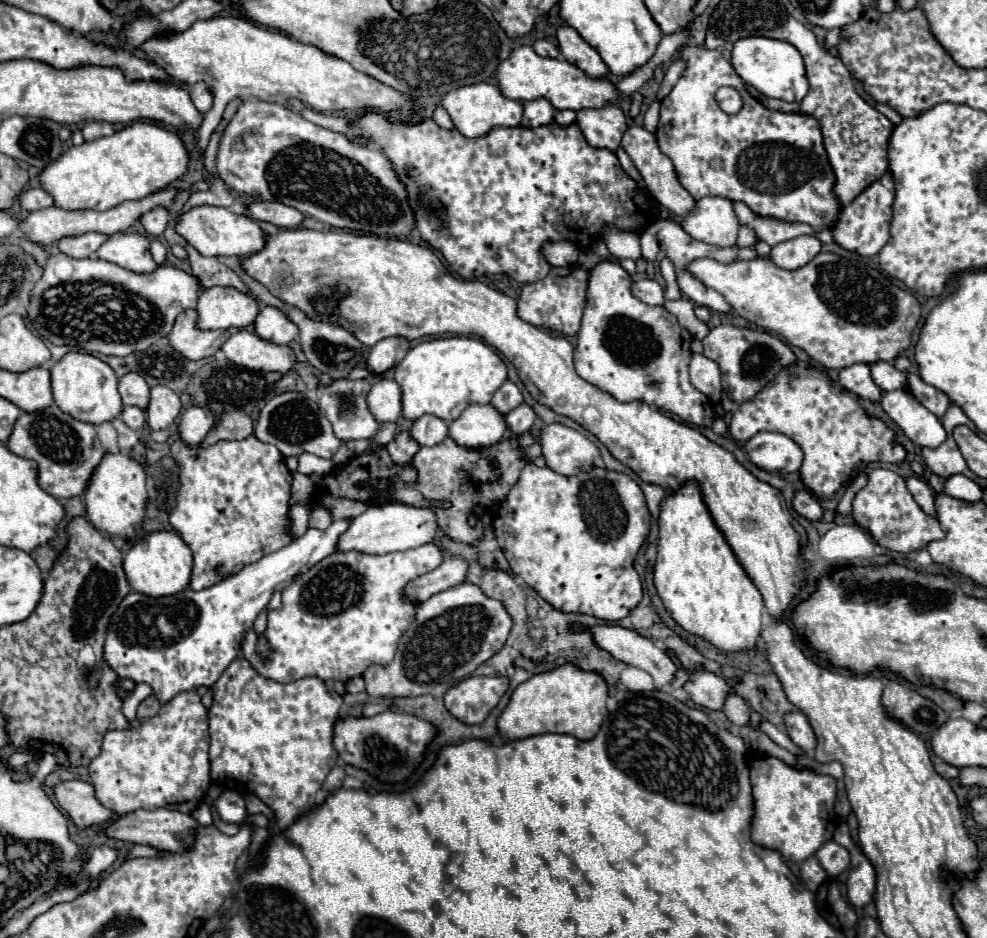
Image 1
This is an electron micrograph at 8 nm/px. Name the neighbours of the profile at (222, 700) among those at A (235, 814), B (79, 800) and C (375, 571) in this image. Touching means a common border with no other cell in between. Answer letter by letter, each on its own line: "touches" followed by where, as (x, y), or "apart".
A: touches (233, 791)
B: apart
C: touches (280, 681)

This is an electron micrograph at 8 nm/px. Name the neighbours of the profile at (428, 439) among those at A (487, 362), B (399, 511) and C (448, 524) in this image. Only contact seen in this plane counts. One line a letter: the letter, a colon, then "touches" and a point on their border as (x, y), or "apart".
A: touches (432, 415)
B: apart
C: touches (435, 444)

